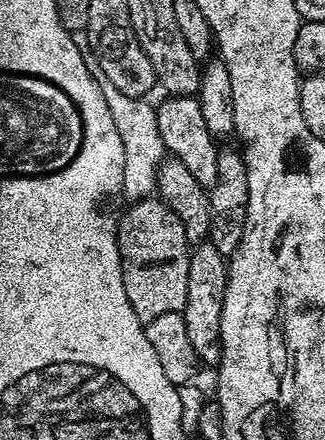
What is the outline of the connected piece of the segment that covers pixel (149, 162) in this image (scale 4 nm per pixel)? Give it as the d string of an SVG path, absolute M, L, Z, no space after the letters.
M82 49L83 64L87 64L87 72L91 72L91 80L99 84L99 92L103 92L103 100L107 100L107 108L111 108L111 120L115 120L115 128L119 128L119 140L123 140L123 188L122 195L130 203L148 198L157 188L157 167L166 155L165 141L159 136L159 120L157 106L145 98L127 96L119 92L111 79L99 68L99 60L95 60L95 52Z

